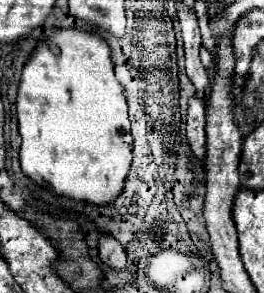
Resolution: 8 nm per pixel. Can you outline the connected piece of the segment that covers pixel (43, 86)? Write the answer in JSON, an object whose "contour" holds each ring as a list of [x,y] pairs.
{"contour":[[[59,30],[41,42],[23,68],[17,118],[21,134],[21,170],[35,184],[49,188],[53,196],[63,196],[93,206],[113,204],[125,188],[133,162],[133,136],[129,130],[127,102],[123,88],[113,74],[109,46],[103,38],[83,30]]]}

